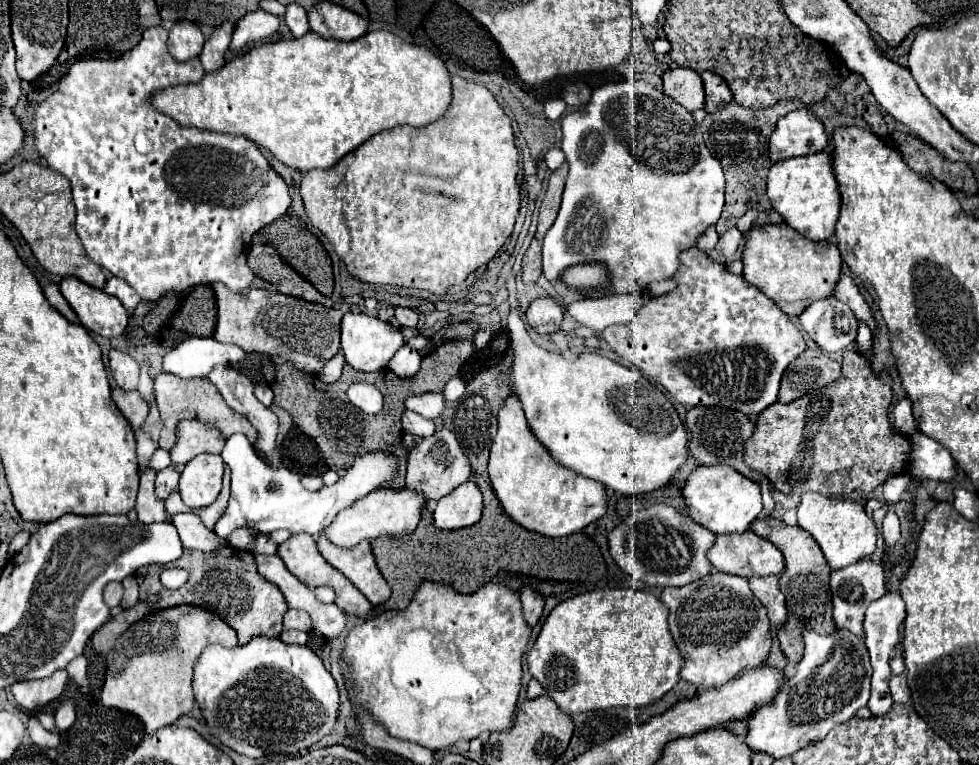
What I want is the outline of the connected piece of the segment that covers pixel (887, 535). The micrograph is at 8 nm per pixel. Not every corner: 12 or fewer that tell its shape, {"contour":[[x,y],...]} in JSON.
{"contour":[[892,510],[884,518],[886,550],[900,542],[900,520]]}

